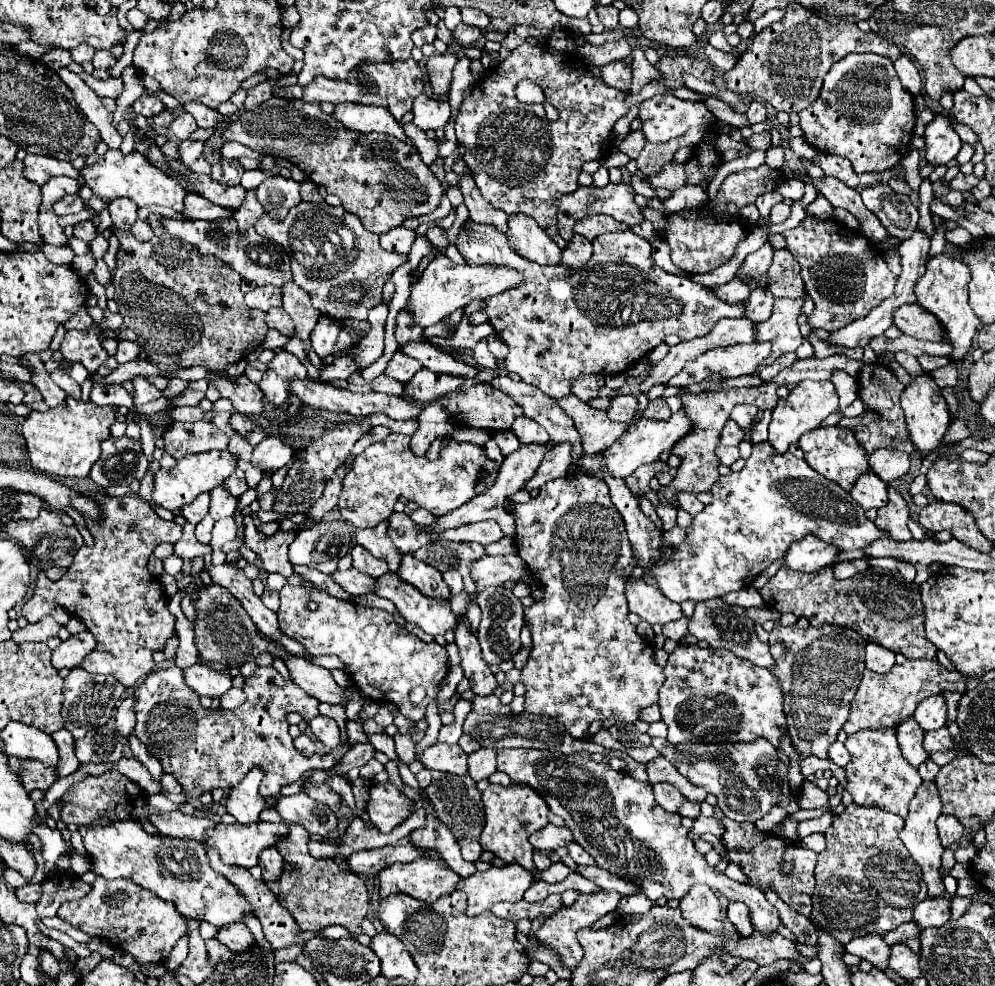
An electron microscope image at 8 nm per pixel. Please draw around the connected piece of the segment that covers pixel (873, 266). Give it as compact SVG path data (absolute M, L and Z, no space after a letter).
M804 219L798 227L784 233L786 249L798 259L806 293L814 301L814 313L808 317L812 329L838 331L850 321L864 317L872 307L894 295L896 277L888 271L882 255L870 247L860 231L852 231L832 219Z

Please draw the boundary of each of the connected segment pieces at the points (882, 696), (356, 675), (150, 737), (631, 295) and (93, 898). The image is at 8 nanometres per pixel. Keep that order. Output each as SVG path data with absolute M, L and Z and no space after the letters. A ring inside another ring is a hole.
M906 659L902 665L894 665L890 673L878 675L870 673L866 669L864 673L866 679L858 685L856 697L852 701L850 713L854 713L843 726L843 730L852 735L858 729L878 729L878 727L896 727L904 717L910 717L916 709L916 705L934 695L934 693L944 693L944 691L956 691L960 695L966 693L966 677L958 671L946 669L940 661L936 659Z
M284 585L284 589L280 591L280 601L282 601L282 605L278 609L278 623L280 623L280 631L284 631L284 635L302 643L310 655L336 655L336 657L340 657L340 661L344 663L346 675L350 677L352 683L356 683L356 689L362 691L362 695L366 699L376 701L376 703L394 703L402 711L402 715L412 719L412 721L424 719L426 707L434 701L434 697L440 691L440 685L448 673L448 667L446 667L448 655L446 655L444 647L440 647L436 641L424 643L420 637L412 635L408 629L398 627L394 617L382 609L362 607L362 605L356 605L350 601L336 599L316 585L310 585L310 587ZM308 599L318 603L318 611L308 609ZM416 685L422 685L428 691L426 699L422 703L412 703L408 697L410 689Z
M178 667L154 671L154 673L146 675L146 679L134 689L134 713L138 719L134 735L162 763L164 771L170 773L182 785L188 799L198 799L204 791L212 791L216 787L220 787L220 789L236 787L254 765L262 767L266 773L266 777L262 779L262 785L260 785L260 793L264 797L272 797L272 795L280 793L282 787L300 781L306 771L334 767L350 751L350 747L352 747L350 743L342 745L342 751L338 747L324 755L314 753L310 757L304 757L296 751L296 747L292 745L292 737L288 735L286 713L296 711L296 713L302 713L304 719L314 717L314 715L318 715L318 699L308 695L302 687L294 685L294 681L284 679L274 667L260 667L252 677L246 679L244 691L248 691L246 703L234 711L206 709L200 705L200 695L188 687L188 683L184 681L184 671Z
M470 223L470 229L474 229L474 233L464 233L464 231L460 231L460 237L458 237L458 241L456 241L456 247L458 247L458 251L462 253L462 257L466 259L468 265L482 265L482 267L486 267L486 265L492 265L492 267L494 267L494 265L496 265L496 267L506 267L506 263L510 263L510 267L512 267L512 269L518 269L520 275L524 277L524 281L522 281L520 285L516 285L516 287L512 287L512 289L508 289L508 291L504 291L504 293L500 293L500 295L496 295L496 297L488 297L488 299L484 301L484 313L488 315L488 323L494 327L494 331L498 333L498 337L500 337L500 339L508 345L508 349L510 349L510 353L508 353L508 357L506 357L506 361L504 361L504 367L506 367L508 373L520 375L524 383L536 385L538 389L542 389L542 391L544 391L546 395L550 395L552 399L562 399L562 397L566 397L568 393L572 393L574 381L576 381L578 377L582 377L582 375L600 375L600 373L602 373L602 375L616 375L616 373L624 373L632 363L644 359L648 351L652 351L656 345L660 345L662 339L664 339L664 335L674 333L674 335L678 335L678 337L684 339L684 341L690 341L690 339L696 339L696 337L704 337L720 319L726 319L726 317L742 317L744 311L746 311L746 301L740 301L740 303L726 303L726 301L722 301L712 289L708 289L708 287L704 287L704 285L698 285L698 283L690 281L690 279L684 277L684 275L680 277L680 275L672 275L672 273L666 273L664 269L660 269L660 267L652 261L652 257L650 257L650 251L652 251L650 243L648 243L646 239L638 237L638 235L632 233L632 231L606 233L606 235L596 237L596 239L594 239L594 255L590 257L590 261L588 261L584 267L580 267L580 269L566 269L566 265L542 267L542 265L538 265L538 263L534 263L534 261L530 261L530 259L518 255L518 253L508 245L506 235L504 235L504 233L498 233L496 229L486 229L486 225L474 225L474 223Z
M96 877L92 891L82 899L66 901L58 909L58 917L90 937L106 939L114 947L128 951L140 965L164 961L176 941L186 933L186 921L170 901L164 901L126 879L108 881L104 877Z

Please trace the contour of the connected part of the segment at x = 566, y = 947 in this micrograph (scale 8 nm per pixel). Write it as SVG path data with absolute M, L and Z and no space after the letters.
M600 891L600 893L594 893L594 895L582 893L582 895L576 899L574 905L562 909L562 913L556 913L554 917L546 919L544 925L536 931L536 939L542 941L542 943L546 943L546 945L550 945L552 949L556 949L556 951L560 953L564 965L572 969L572 967L578 965L578 961L582 959L582 947L580 947L578 941L576 941L576 931L582 929L582 927L590 927L590 925L592 925L594 921L598 921L602 915L614 911L616 905L618 905L618 901L620 901L618 893L608 893L608 891Z

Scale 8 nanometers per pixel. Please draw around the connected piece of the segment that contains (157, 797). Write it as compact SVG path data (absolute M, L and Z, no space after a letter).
M161 794L149 795L147 801L162 813L175 811L178 805Z

